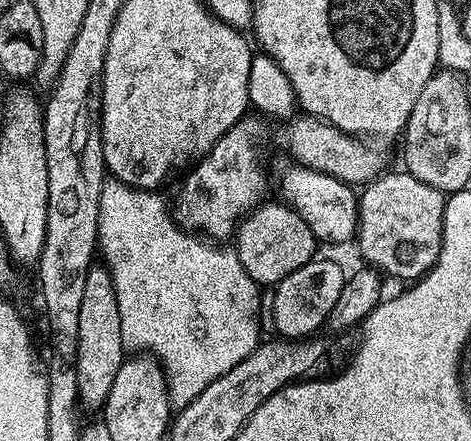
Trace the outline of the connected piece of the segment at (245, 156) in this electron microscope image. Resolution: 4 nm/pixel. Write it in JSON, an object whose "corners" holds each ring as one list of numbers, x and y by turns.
{"corners":[[256,116,241,118,234,128,230,128,230,132,226,132,226,136,222,136,222,140,214,144,214,148,210,148,206,157,199,159,183,175,184,183,170,209,176,223,185,230,199,232,212,240,231,239,240,225,240,219,269,197,268,178,260,167,260,154,256,151,256,141,264,126,259,117,252,117]]}

